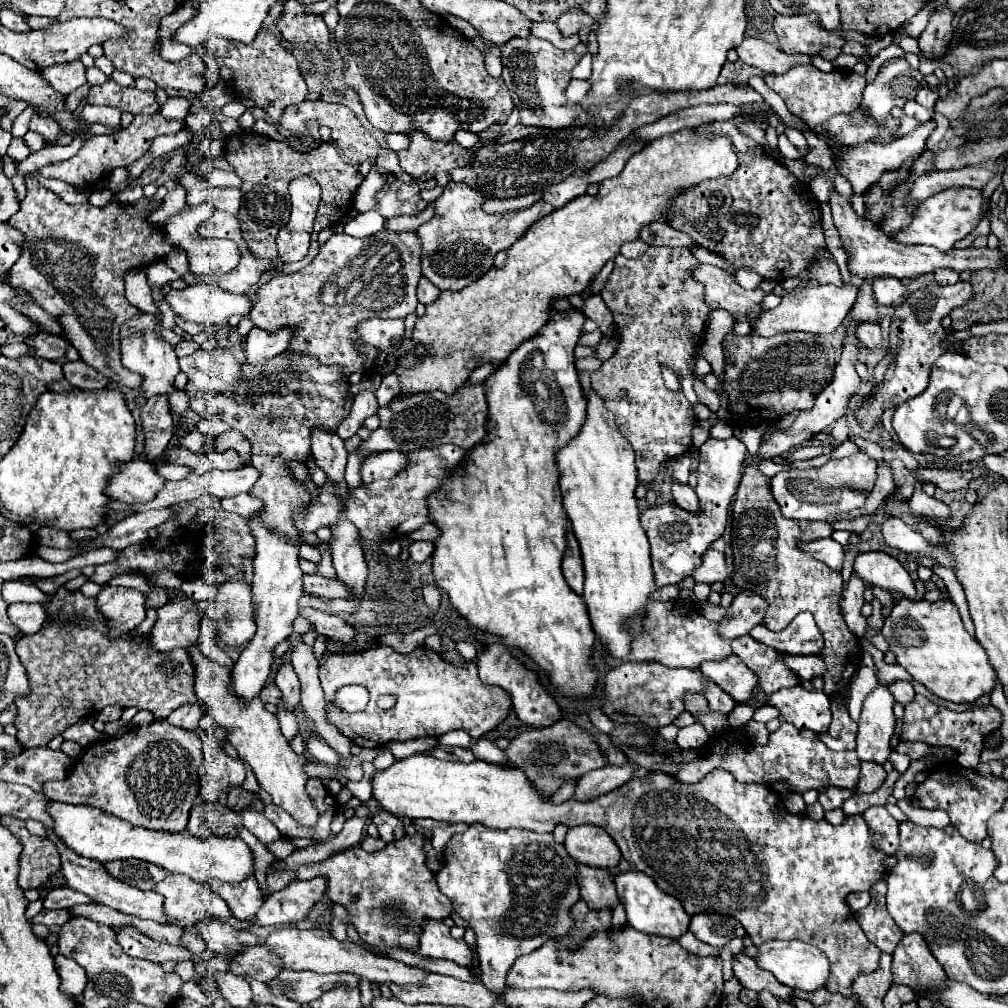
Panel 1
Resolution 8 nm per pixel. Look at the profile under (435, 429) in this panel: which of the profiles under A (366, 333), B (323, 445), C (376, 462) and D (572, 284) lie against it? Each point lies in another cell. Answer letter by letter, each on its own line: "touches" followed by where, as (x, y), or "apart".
A: apart
B: touches (345, 471)
C: touches (371, 453)
D: touches (433, 390)

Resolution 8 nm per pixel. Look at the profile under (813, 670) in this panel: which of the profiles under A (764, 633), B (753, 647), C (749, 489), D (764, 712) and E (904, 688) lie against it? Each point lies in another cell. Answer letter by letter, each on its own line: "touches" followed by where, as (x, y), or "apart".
A: touches (800, 654)
B: touches (788, 666)
C: touches (824, 663)
D: apart
E: apart

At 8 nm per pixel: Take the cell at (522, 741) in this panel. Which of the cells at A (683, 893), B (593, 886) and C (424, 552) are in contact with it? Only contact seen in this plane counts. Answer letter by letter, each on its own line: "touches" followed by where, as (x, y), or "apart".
A: touches (528, 780)
B: apart
C: apart

